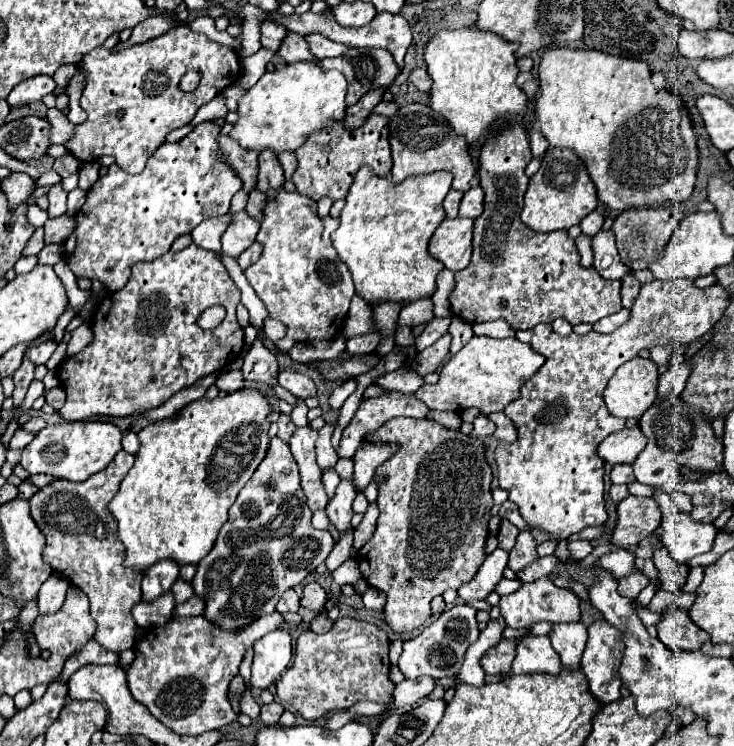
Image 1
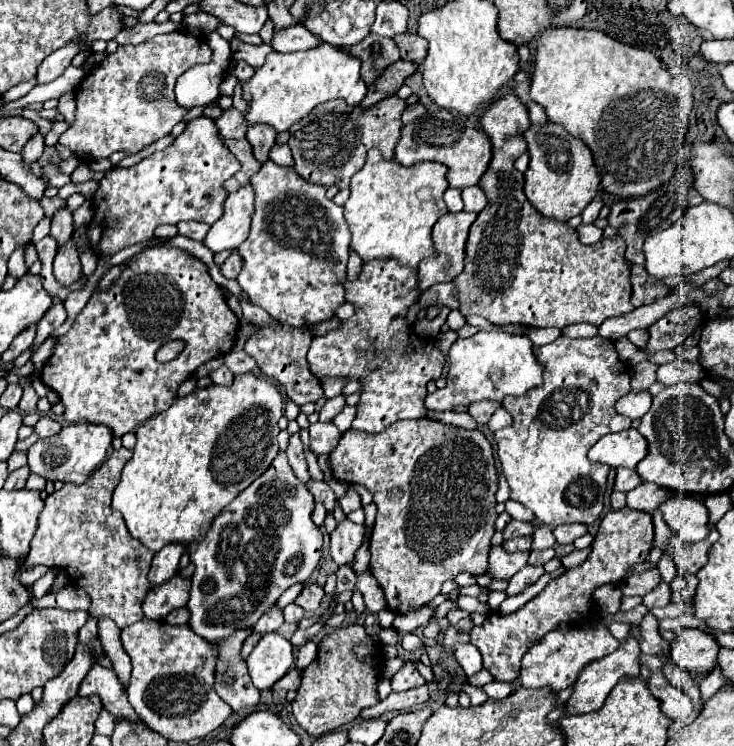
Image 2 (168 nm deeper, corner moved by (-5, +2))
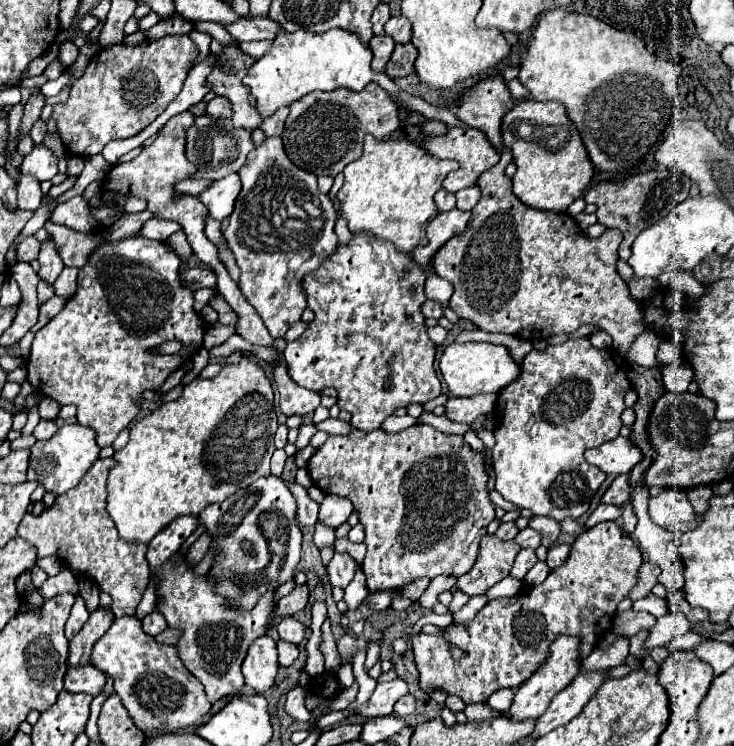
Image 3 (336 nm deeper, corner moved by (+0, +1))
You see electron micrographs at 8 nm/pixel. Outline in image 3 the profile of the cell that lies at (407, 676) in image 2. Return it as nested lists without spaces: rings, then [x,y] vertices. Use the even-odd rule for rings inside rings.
[[[393,679],[387,683],[379,683],[373,691],[373,695],[369,697],[369,701],[359,709],[353,709],[355,715],[359,717],[383,717],[383,715],[391,715],[393,713],[393,705],[399,697],[403,697],[405,693],[409,693],[407,683],[403,679]]]

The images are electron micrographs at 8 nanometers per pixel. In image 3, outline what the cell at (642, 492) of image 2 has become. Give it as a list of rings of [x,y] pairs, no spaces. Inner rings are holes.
[[[627,503],[627,505],[623,505],[623,515],[621,515],[621,529],[623,529],[627,535],[631,535],[631,533],[633,533],[633,529],[635,529],[635,521],[637,521],[637,517],[635,517],[635,513],[633,513],[631,505],[629,505],[629,503]]]

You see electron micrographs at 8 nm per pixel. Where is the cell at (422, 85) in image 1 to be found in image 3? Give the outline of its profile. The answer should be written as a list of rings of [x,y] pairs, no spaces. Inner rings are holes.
[[[393,15],[385,23],[385,33],[395,39],[395,43],[409,43],[411,41],[411,23],[403,15]]]

